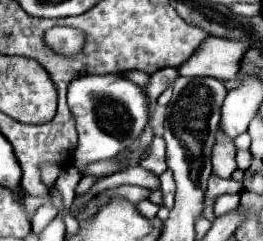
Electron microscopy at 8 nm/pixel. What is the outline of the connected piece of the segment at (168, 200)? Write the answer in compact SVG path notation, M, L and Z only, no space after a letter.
M166 169L162 175L160 175L160 183L162 183L162 193L164 193L164 205L170 209L174 205L174 179L172 179L172 173L170 169Z

